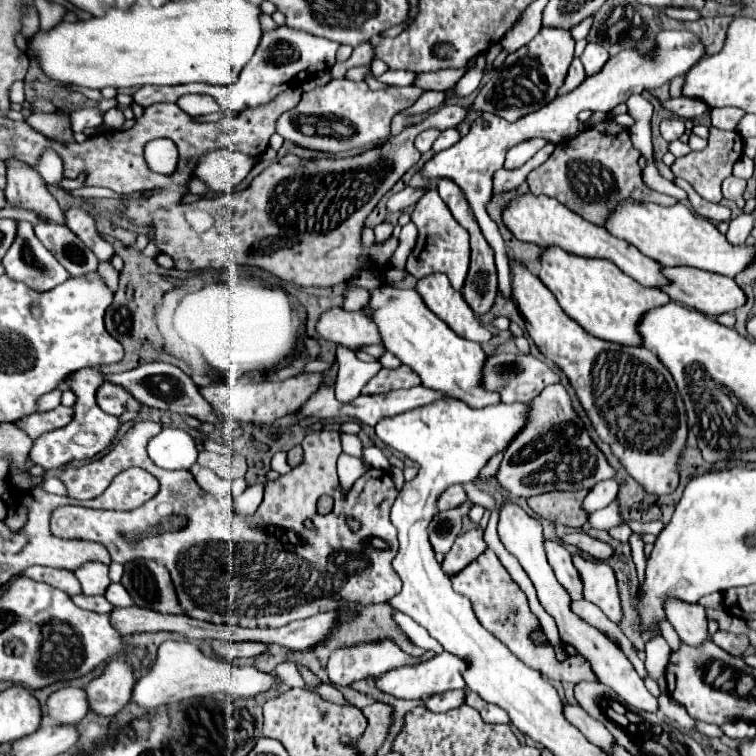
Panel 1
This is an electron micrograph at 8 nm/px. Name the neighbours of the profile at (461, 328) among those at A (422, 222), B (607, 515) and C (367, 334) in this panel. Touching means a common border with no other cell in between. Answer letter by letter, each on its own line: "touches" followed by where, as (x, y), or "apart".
A: touches (447, 277)
B: apart
C: apart

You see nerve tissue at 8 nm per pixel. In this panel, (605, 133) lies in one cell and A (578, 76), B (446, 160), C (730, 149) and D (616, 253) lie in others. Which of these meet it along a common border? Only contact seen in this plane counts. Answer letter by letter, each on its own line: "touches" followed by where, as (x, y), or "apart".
A: apart
B: touches (570, 137)
C: apart
D: touches (566, 207)

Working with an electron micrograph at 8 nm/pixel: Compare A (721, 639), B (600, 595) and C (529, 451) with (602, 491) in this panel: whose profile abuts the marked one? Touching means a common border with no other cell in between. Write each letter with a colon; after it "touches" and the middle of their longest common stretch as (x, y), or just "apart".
A: apart
B: apart
C: touches (601, 481)

